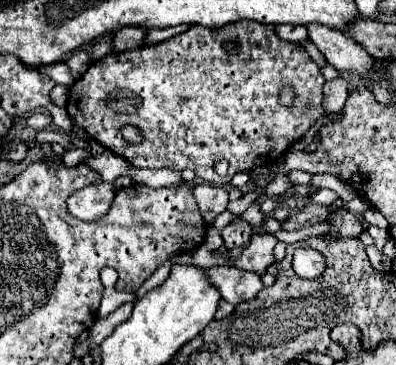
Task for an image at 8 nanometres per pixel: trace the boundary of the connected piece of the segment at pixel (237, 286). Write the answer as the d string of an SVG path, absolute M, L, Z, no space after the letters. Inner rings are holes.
M212 266L206 270L208 282L220 290L220 296L230 304L240 304L244 300L252 300L262 286L258 274L238 270L234 266Z

